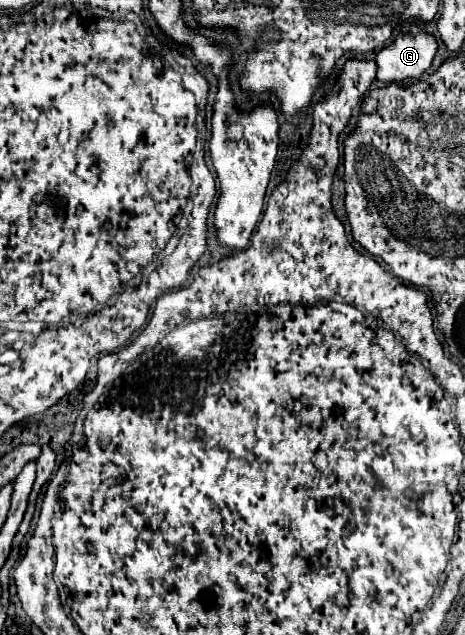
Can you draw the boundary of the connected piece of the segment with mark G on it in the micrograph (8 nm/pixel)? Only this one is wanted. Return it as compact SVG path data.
M412 24L408 32L398 34L392 44L384 46L376 54L378 80L400 82L402 78L420 78L430 68L438 42L434 34L426 32L418 24Z

